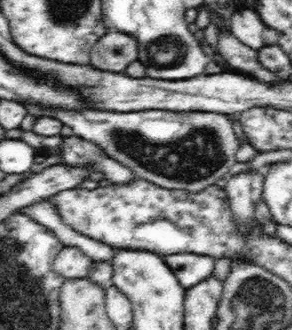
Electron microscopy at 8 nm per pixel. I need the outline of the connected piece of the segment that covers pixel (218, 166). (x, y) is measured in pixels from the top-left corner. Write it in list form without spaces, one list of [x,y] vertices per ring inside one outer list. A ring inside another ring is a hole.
[[[25,105],[33,117],[53,117],[73,129],[75,135],[89,139],[103,147],[115,161],[127,165],[137,179],[143,179],[161,188],[199,192],[215,185],[219,179],[229,177],[229,169],[237,163],[236,153],[240,147],[231,119],[217,113],[171,113],[171,111],[139,111],[139,113],[109,113],[109,111],[63,111],[43,109],[41,105]]]

